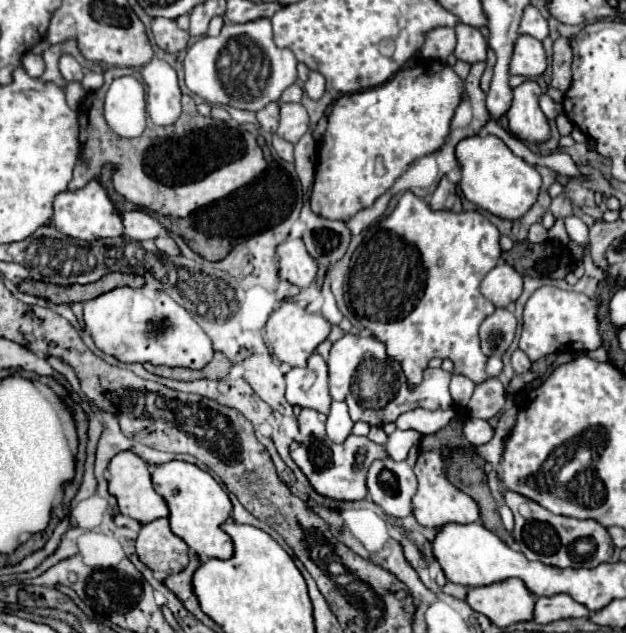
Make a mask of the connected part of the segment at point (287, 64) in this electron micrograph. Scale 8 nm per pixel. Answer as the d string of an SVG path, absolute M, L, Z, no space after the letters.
M259 18L255 22L247 22L247 24L225 24L221 28L221 34L211 38L211 36L203 36L199 38L193 46L189 46L185 60L185 84L187 88L201 96L205 102L209 104L229 104L235 108L243 108L243 110L261 110L265 108L269 102L279 100L281 92L297 82L297 60L293 56L291 50L281 50L275 46L273 42L273 30L271 30L271 22L267 18Z

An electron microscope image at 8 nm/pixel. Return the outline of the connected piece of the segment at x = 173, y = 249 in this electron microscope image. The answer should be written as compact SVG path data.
M171 236L157 238L157 240L155 240L155 244L157 244L157 248L159 248L163 254L169 254L169 256L177 256L177 254L181 254L179 246L173 242L173 238L171 238Z

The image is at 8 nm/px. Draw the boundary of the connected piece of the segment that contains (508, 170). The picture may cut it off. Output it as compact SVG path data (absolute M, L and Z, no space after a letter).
M479 134L465 138L457 146L457 158L461 164L461 192L469 202L487 210L489 214L505 220L519 220L537 202L541 190L541 176L537 168L515 156L497 136Z

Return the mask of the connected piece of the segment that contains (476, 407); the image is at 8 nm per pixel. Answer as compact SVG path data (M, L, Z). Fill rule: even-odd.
M489 378L475 386L475 392L467 404L467 410L473 418L489 420L497 416L505 406L505 388L497 378Z

